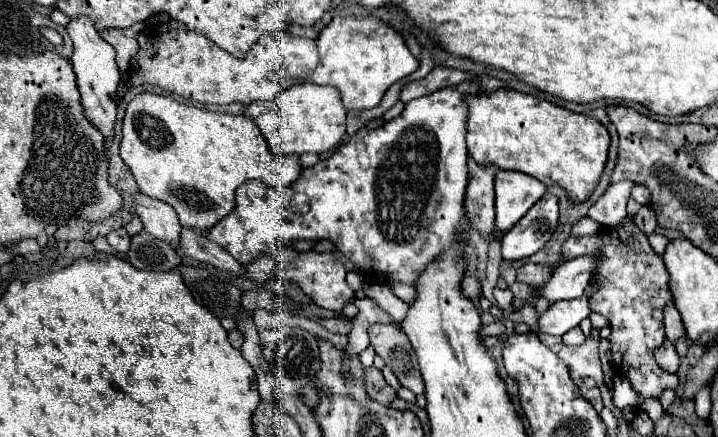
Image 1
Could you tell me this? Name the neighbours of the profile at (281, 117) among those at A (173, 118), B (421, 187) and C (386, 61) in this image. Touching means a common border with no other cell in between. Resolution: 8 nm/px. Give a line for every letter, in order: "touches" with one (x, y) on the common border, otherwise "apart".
A: touches (266, 140)
B: touches (333, 149)
C: touches (331, 86)

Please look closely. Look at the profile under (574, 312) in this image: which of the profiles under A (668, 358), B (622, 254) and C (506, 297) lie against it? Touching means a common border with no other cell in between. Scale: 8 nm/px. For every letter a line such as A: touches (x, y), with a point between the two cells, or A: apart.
A: apart
B: touches (592, 292)
C: apart

